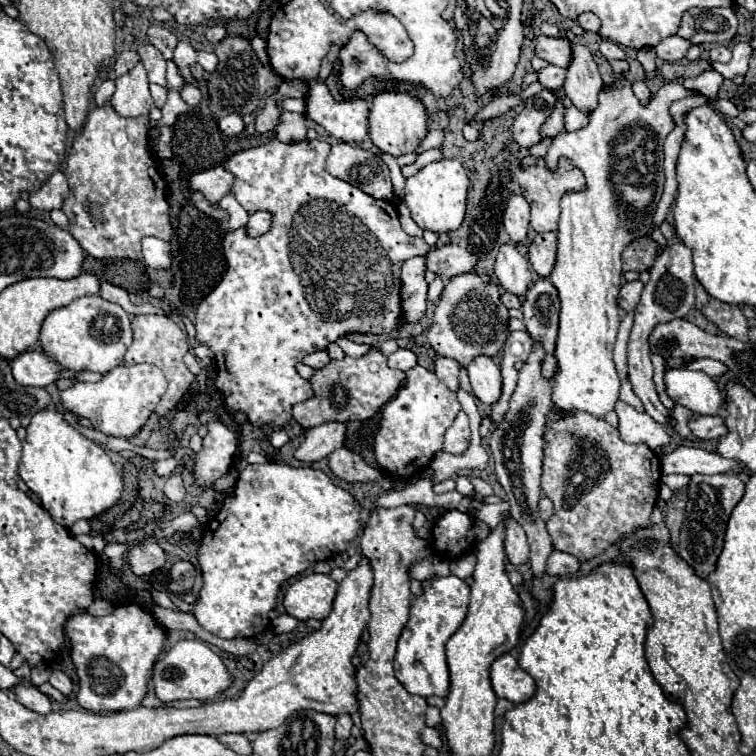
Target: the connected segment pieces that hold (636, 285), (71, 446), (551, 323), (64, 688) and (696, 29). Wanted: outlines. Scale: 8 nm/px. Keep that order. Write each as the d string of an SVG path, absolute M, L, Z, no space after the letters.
M635 280L635 282L625 282L623 286L621 286L621 292L619 292L619 308L623 310L623 312L629 312L629 310L633 310L635 306L637 306L637 302L639 302L639 298L641 298L641 290L643 290L643 284L639 282L639 280Z
M41 410L27 426L19 476L41 500L55 522L69 528L75 520L93 518L115 506L121 498L123 480L105 450L71 426L61 412Z
M547 278L537 280L527 290L521 310L523 310L523 324L529 336L545 350L545 358L541 362L541 374L543 378L551 380L557 372L555 340L559 326L559 302L555 286Z
M53 670L53 674L51 674L51 678L49 678L49 684L53 686L53 688L57 688L61 694L65 694L65 696L69 696L71 692L73 692L73 684L71 684L71 678L67 676L67 674L63 674L61 670Z
M691 8L683 14L677 36L691 44L723 44L737 34L733 8Z

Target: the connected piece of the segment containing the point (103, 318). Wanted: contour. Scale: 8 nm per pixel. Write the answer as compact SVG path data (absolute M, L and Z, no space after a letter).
M83 296L69 306L53 310L45 318L39 344L53 360L69 370L91 370L105 374L123 364L123 356L131 344L129 314L119 304L107 302L101 296Z

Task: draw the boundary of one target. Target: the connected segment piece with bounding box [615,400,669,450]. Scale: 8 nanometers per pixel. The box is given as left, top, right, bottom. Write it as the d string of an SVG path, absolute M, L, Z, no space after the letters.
M621 400L615 404L615 412L619 416L619 434L623 442L647 444L651 450L657 450L669 444L667 428L655 422L649 414L637 412L633 406Z

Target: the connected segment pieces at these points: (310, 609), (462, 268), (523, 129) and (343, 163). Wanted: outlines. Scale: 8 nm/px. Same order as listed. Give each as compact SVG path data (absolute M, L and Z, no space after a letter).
M307 574L285 592L285 610L297 620L325 620L333 608L337 582L329 574Z
M455 244L435 246L423 258L427 270L441 276L445 282L449 282L457 274L473 272L473 266L477 264L477 256Z
M541 90L537 96L533 96L525 102L521 114L513 122L513 138L519 146L529 148L539 142L541 124L549 116L553 102L555 102L555 98L553 98L553 92L549 92L549 90Z
M339 142L331 148L331 154L327 158L327 172L353 184L377 200L393 198L389 168L373 150Z

